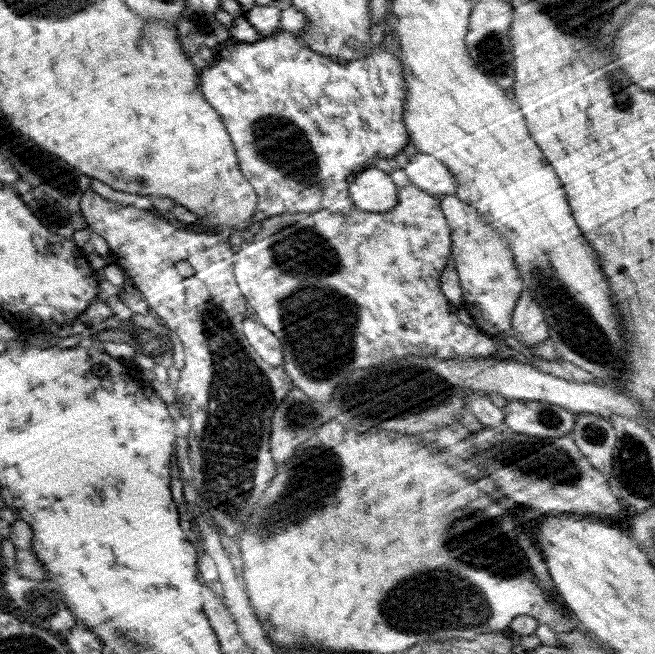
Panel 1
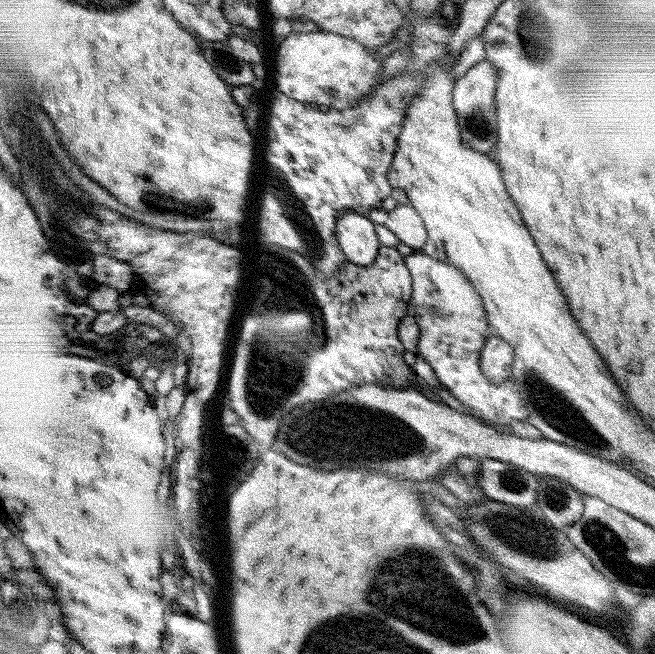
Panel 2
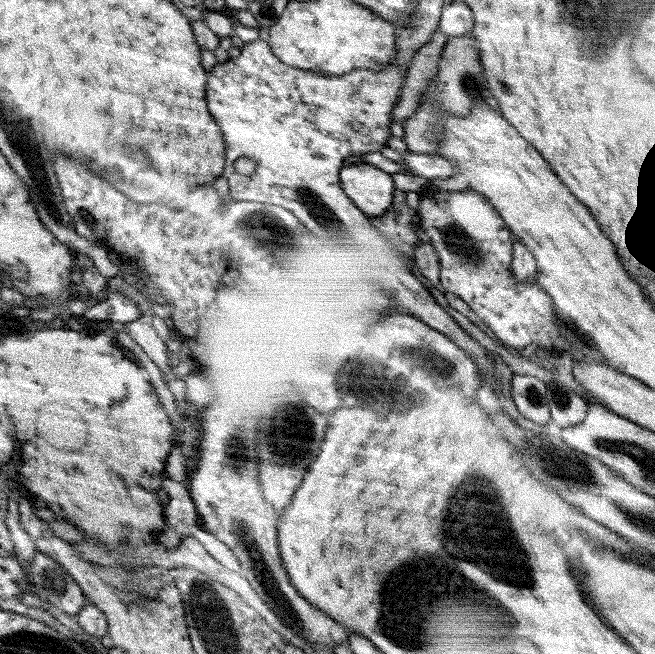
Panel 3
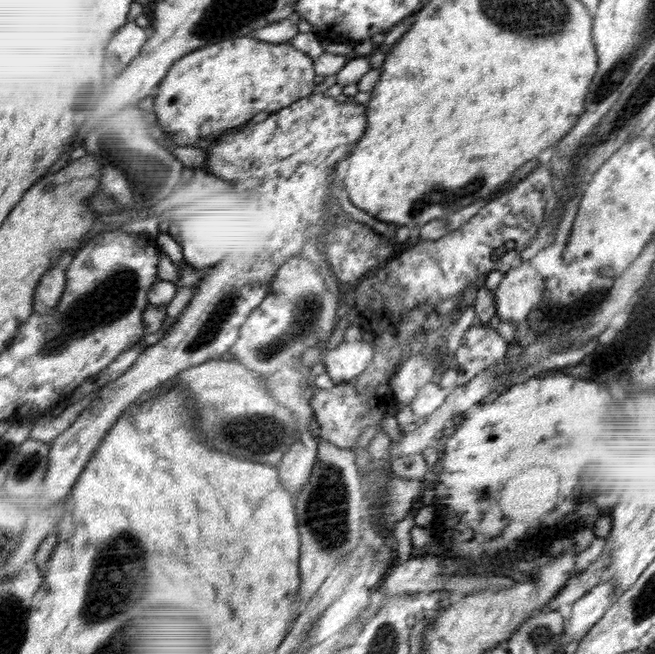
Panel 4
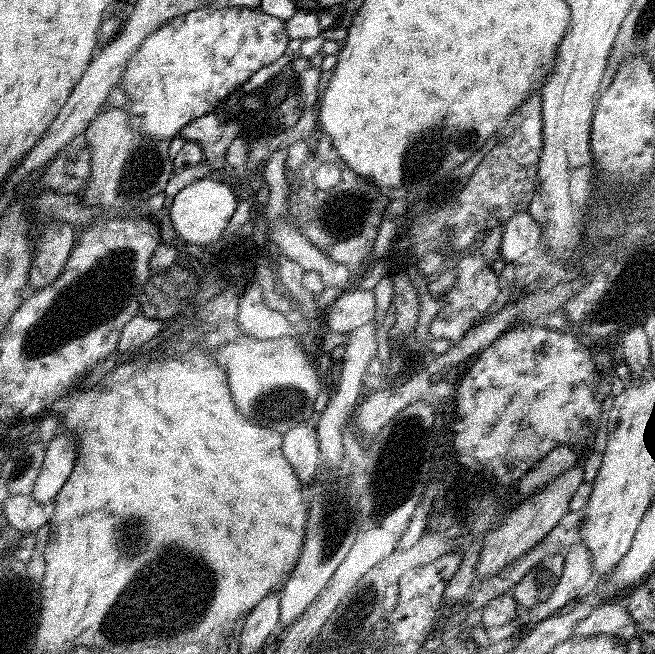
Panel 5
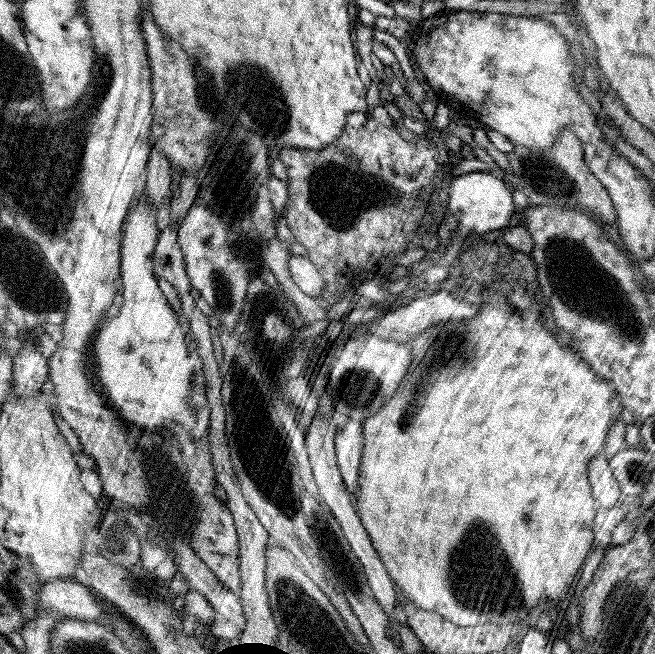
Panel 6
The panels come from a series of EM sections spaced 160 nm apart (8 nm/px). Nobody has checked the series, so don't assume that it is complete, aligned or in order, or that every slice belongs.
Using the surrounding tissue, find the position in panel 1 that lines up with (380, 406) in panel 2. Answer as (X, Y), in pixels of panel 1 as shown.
(424, 359)

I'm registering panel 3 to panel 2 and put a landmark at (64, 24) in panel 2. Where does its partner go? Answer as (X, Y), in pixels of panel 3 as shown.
(22, 25)

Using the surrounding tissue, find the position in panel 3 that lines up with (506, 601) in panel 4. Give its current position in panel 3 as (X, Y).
(88, 545)

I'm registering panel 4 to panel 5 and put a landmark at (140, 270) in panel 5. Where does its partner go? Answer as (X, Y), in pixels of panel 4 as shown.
(139, 288)

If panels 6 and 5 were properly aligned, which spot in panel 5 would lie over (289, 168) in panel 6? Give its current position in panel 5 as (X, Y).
(392, 201)

